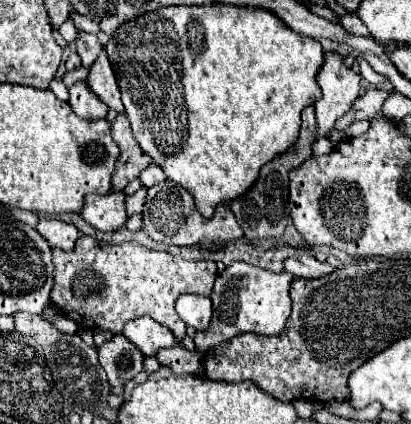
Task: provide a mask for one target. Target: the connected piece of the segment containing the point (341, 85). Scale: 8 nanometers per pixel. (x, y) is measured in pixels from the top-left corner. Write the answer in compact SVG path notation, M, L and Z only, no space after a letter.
M323 54L323 64L317 72L317 84L323 90L323 98L313 104L317 114L319 136L327 136L335 120L351 108L353 100L357 100L359 82L361 76L345 64L345 58L341 54Z

